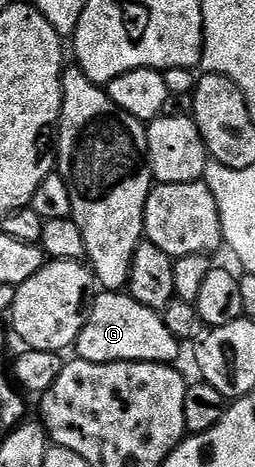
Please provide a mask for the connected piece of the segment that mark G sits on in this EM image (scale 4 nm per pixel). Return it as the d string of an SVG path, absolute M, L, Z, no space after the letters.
M127 292L96 293L85 320L85 328L81 328L81 336L75 341L73 350L82 361L105 364L106 362L166 362L174 363L179 354L180 339L169 332L163 323L160 311L145 308L145 304L137 304Z

